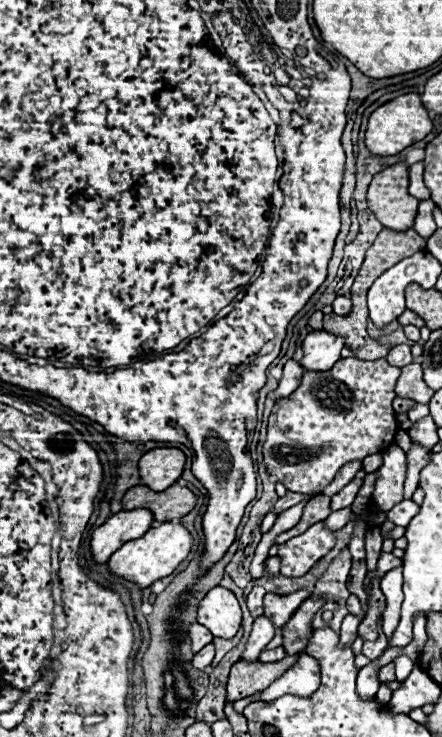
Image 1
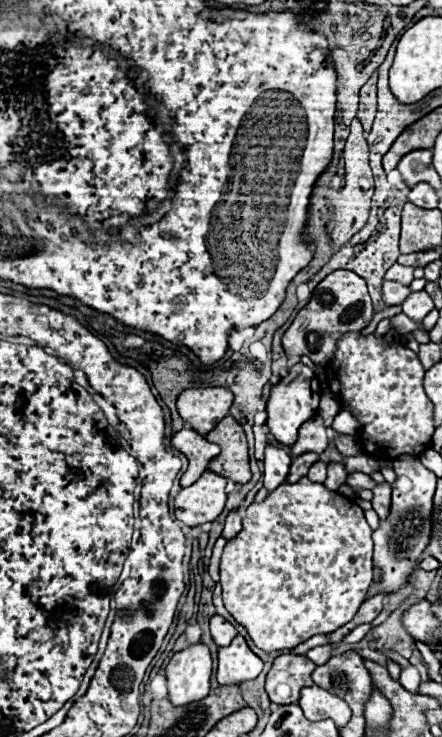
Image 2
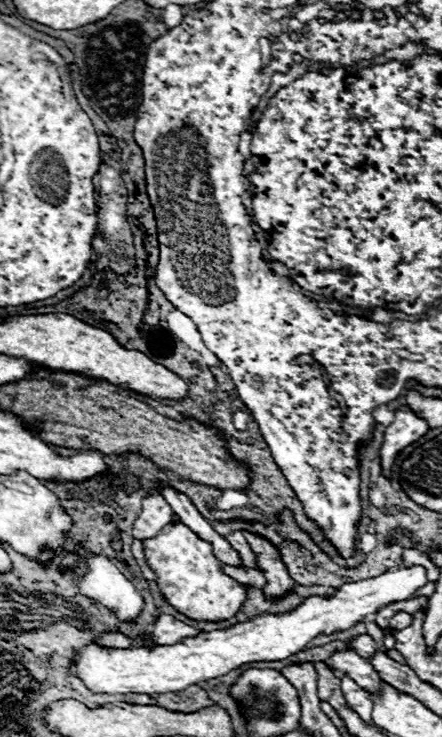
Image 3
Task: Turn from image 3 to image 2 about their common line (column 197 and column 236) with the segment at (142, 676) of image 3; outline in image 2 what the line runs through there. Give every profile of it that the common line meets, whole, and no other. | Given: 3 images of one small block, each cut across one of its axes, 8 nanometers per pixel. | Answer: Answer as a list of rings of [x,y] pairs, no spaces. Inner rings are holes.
[[[236,636],[230,646],[218,650],[218,682],[240,684],[254,680],[262,672],[262,660],[248,648],[242,636]]]

